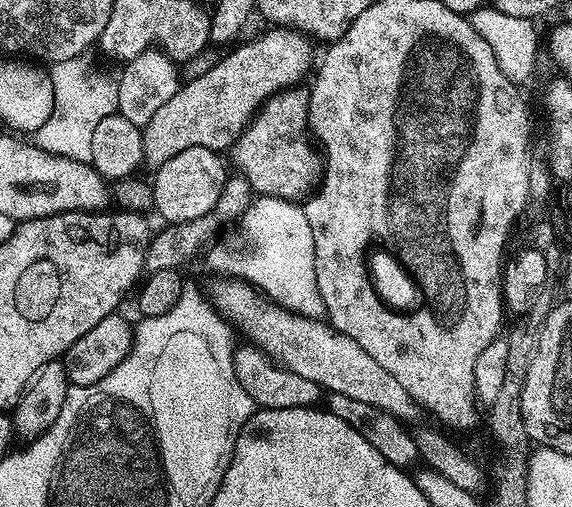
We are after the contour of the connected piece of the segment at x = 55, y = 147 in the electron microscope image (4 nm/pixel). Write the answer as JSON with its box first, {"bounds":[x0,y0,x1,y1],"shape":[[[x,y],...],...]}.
{"bounds":[32,54,118,164],"shape":[[[83,54],[68,58],[68,62],[56,62],[49,65],[52,86],[55,87],[55,105],[48,122],[33,133],[32,140],[37,147],[53,156],[75,160],[80,164],[89,164],[92,158],[92,134],[104,118],[118,112],[118,85],[112,80],[92,80],[86,70],[92,64],[91,57]]]}

